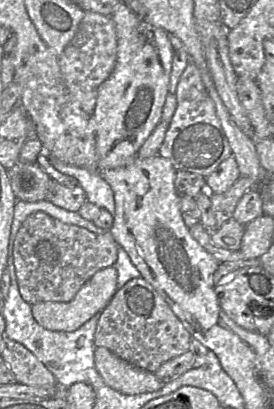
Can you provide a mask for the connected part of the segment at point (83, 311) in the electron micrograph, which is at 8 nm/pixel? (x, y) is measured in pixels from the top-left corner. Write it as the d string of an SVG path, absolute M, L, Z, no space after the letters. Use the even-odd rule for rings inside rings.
M109 266L97 271L67 302L38 302L32 305L32 315L42 327L52 331L75 331L96 314L100 314L118 289L117 270Z

